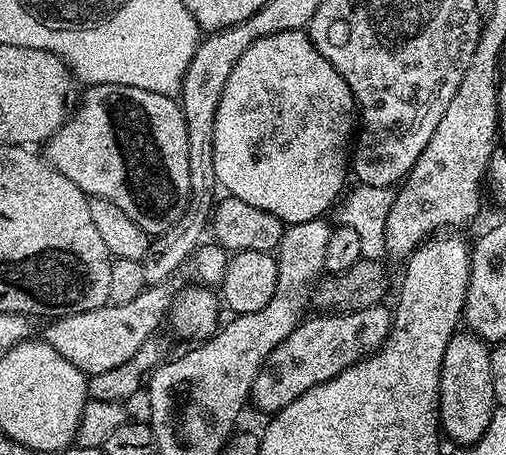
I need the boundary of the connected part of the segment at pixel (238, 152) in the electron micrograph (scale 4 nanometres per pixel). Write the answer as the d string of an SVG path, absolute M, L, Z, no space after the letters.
M301 29L265 35L244 51L229 71L229 79L225 79L213 135L216 182L223 184L230 196L277 215L287 225L318 221L331 204L330 209L340 200L347 177L349 181L349 150L356 129L353 91L337 67L317 51L310 36Z

